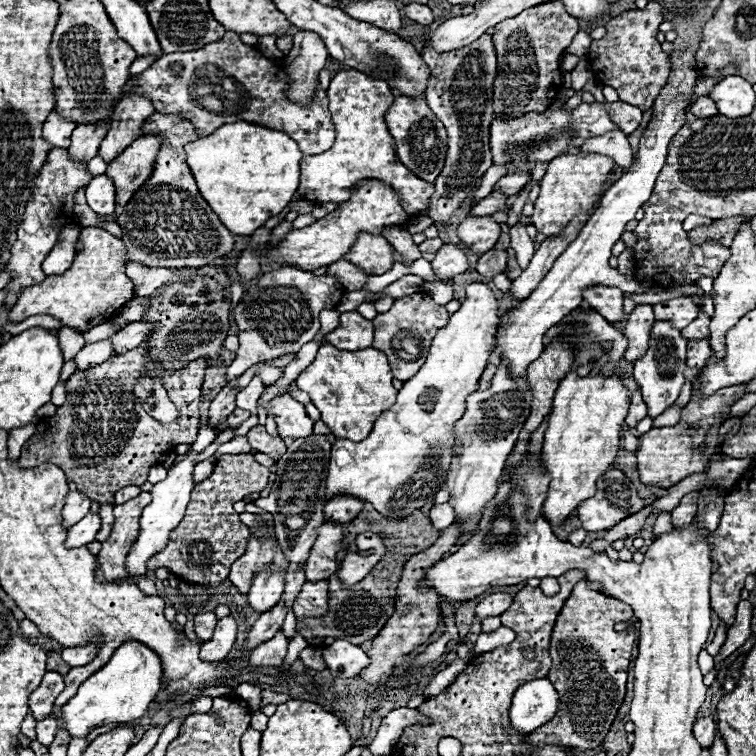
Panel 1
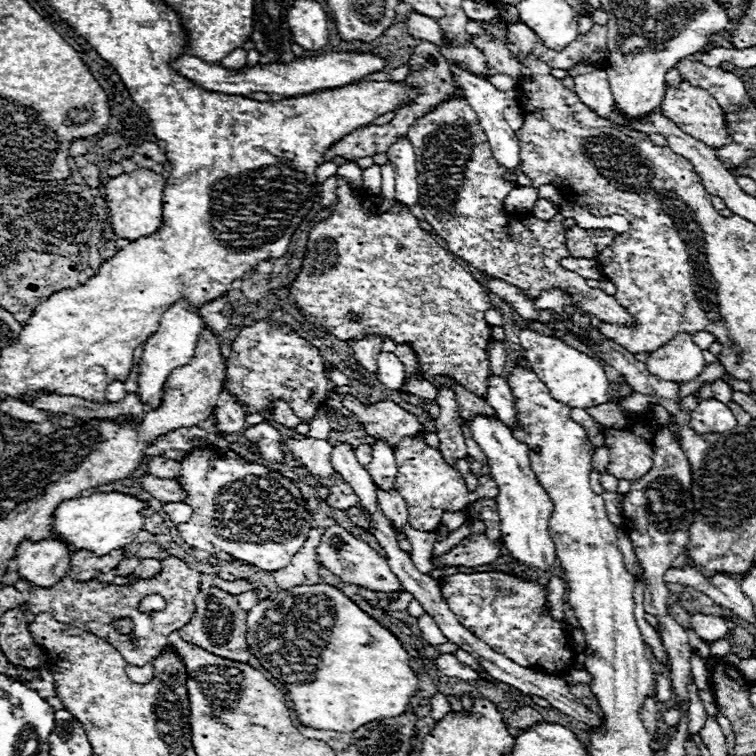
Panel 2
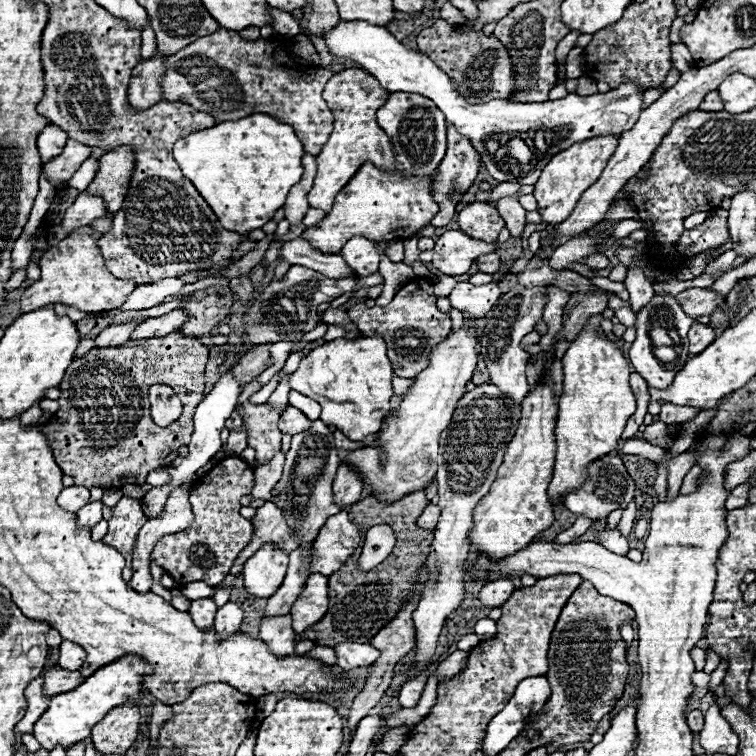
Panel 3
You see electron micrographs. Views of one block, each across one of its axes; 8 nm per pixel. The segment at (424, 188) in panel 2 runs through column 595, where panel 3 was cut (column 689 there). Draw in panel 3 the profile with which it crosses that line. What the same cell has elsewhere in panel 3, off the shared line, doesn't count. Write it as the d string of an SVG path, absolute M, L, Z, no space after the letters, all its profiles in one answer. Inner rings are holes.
M690 288L682 290L676 296L676 300L680 300L680 306L684 308L684 312L688 312L688 316L700 318L700 316L710 316L716 308L720 308L720 304L724 304L726 298L708 288Z

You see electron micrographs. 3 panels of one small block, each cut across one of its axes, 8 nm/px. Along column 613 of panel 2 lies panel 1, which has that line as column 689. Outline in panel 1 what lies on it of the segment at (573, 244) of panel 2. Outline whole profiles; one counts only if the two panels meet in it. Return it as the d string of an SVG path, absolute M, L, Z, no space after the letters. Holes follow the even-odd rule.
M732 216L732 218L722 218L722 220L714 220L708 226L698 226L694 230L688 232L688 240L692 244L704 244L704 240L716 240L718 244L730 246L732 238L738 232L738 224L742 222L740 216Z

